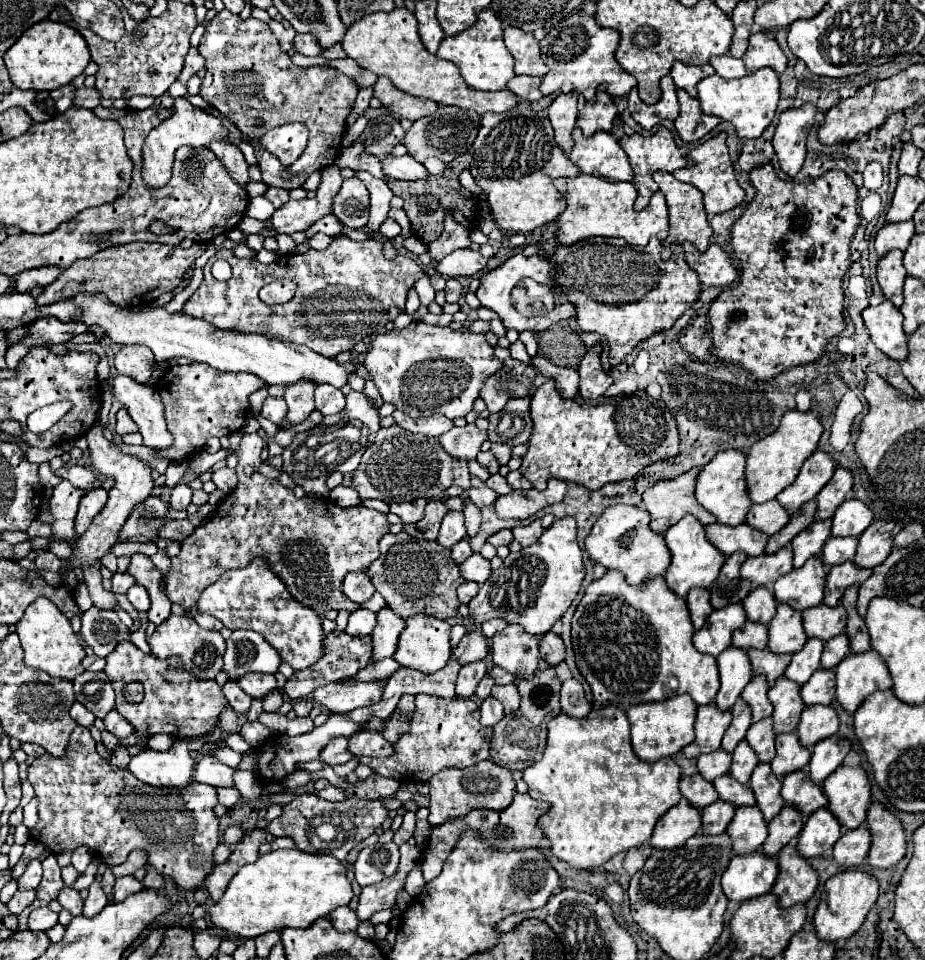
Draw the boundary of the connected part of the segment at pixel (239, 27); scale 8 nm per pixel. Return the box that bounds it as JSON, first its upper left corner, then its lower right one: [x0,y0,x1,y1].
[199,10,357,190]

